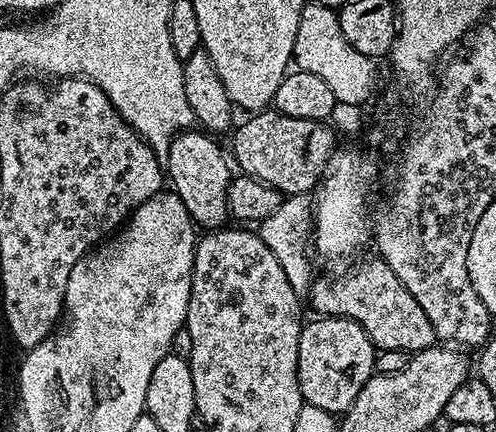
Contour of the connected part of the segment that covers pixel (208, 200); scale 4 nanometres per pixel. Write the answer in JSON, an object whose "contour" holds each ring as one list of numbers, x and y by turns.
{"contour":[[197,128,182,130,173,137,167,151,167,178,173,181,172,189,187,204,187,212,193,217,194,223,206,231,215,230,230,221,227,192,231,181,229,174,230,159,212,142,208,133]]}

